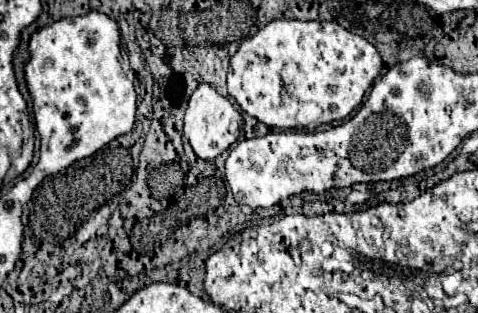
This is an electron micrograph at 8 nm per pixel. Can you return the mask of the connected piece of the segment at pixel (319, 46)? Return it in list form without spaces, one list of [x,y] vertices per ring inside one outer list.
[[[271,21],[231,55],[227,91],[245,113],[267,127],[313,131],[321,123],[345,119],[361,103],[381,67],[377,49],[337,23]]]

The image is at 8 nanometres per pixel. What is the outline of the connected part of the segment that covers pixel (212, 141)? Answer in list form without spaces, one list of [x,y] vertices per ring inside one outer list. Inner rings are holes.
[[[203,83],[193,91],[189,99],[183,135],[187,137],[189,145],[193,147],[199,159],[211,161],[211,159],[217,159],[225,149],[229,149],[239,139],[241,125],[243,125],[243,119],[241,119],[241,113],[235,109],[235,105],[229,99],[221,97],[211,85]]]

